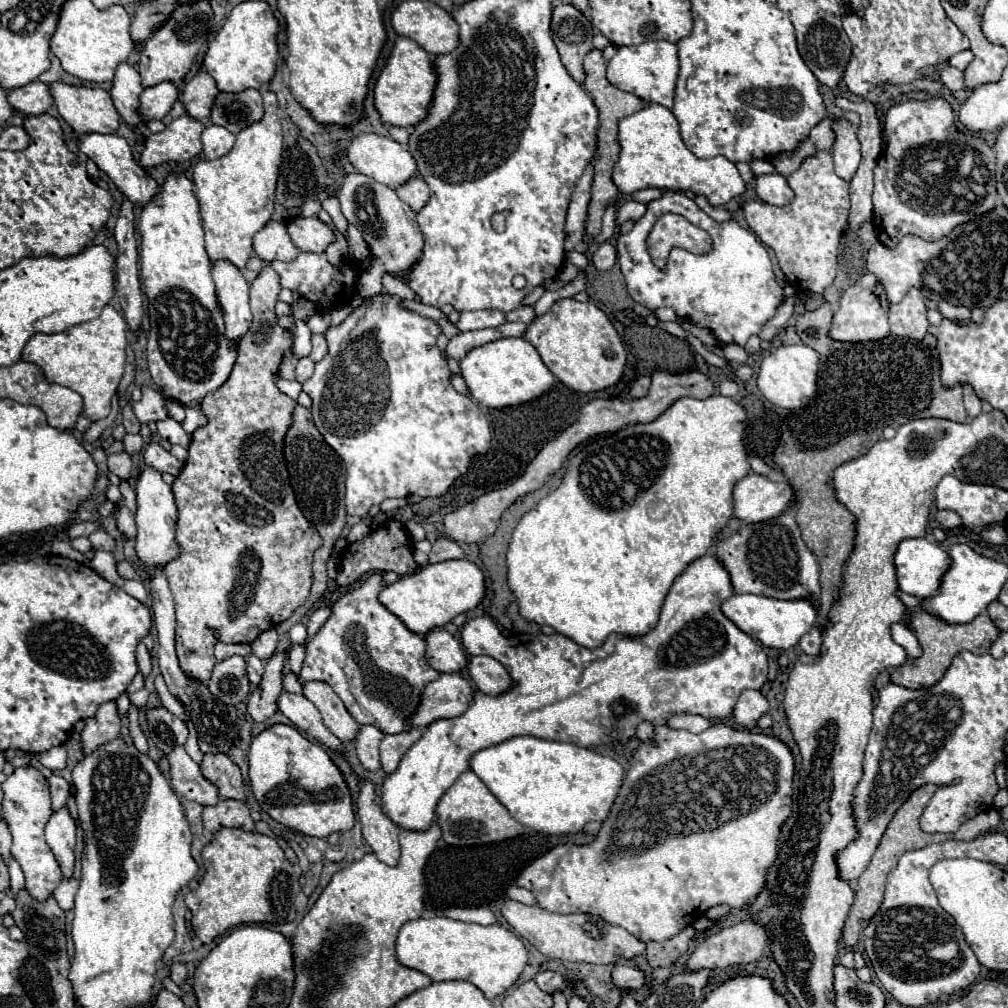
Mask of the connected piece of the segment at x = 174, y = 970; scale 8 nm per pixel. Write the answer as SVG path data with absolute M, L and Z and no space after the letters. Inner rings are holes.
M174 963L174 965L170 967L170 979L172 979L176 985L182 985L182 983L188 979L188 969L186 969L186 965Z

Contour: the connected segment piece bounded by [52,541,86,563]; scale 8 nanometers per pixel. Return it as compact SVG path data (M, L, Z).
M54 541L54 543L52 543L52 553L62 555L62 557L68 557L68 559L74 559L74 561L80 561L80 563L84 563L84 561L86 561L84 553L74 551L74 549L70 547L70 543L68 543L68 541Z

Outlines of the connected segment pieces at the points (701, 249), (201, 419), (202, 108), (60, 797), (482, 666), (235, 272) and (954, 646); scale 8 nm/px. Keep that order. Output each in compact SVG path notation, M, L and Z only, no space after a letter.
M666 213L662 215L648 235L648 253L654 265L664 267L670 249L682 247L690 253L708 253L712 249L710 235L692 225L686 217Z
M198 405L198 407L186 407L186 421L182 423L184 431L192 435L192 433L194 433L198 427L202 427L202 425L206 425L206 417L202 415L200 405Z
M200 69L184 87L180 99L186 105L188 115L200 119L200 121L208 121L210 117L210 109L212 103L218 95L218 87L216 81L208 75L206 69Z
M52 775L50 777L50 795L52 795L52 809L58 811L66 805L66 799L70 795L70 789L68 789L68 781L62 779L60 775Z
M472 657L468 671L476 689L486 695L500 695L514 685L510 673L494 657Z
M226 259L214 261L212 277L216 283L218 303L224 311L226 337L236 345L238 339L248 331L252 321L252 311L248 305L250 285L242 277L242 271Z
M916 613L910 621L924 653L922 657L904 663L902 667L896 667L892 673L892 683L908 687L908 689L920 689L920 687L932 687L934 683L940 681L940 677L944 677L944 673L948 671L948 665L952 663L952 659L968 649L972 653L986 653L988 647L992 645L994 639L998 639L1000 629L994 625L994 621L988 617L988 613L978 615L974 621L964 623L964 625L948 625L946 621L940 621L940 617L932 617L932 613Z

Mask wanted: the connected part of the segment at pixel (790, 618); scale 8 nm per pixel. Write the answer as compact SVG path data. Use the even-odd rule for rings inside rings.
M732 595L722 603L722 611L728 619L732 619L744 633L752 635L764 647L788 649L794 647L804 633L808 633L818 623L820 607L814 607L812 599L800 597L792 601L770 599L762 595Z

